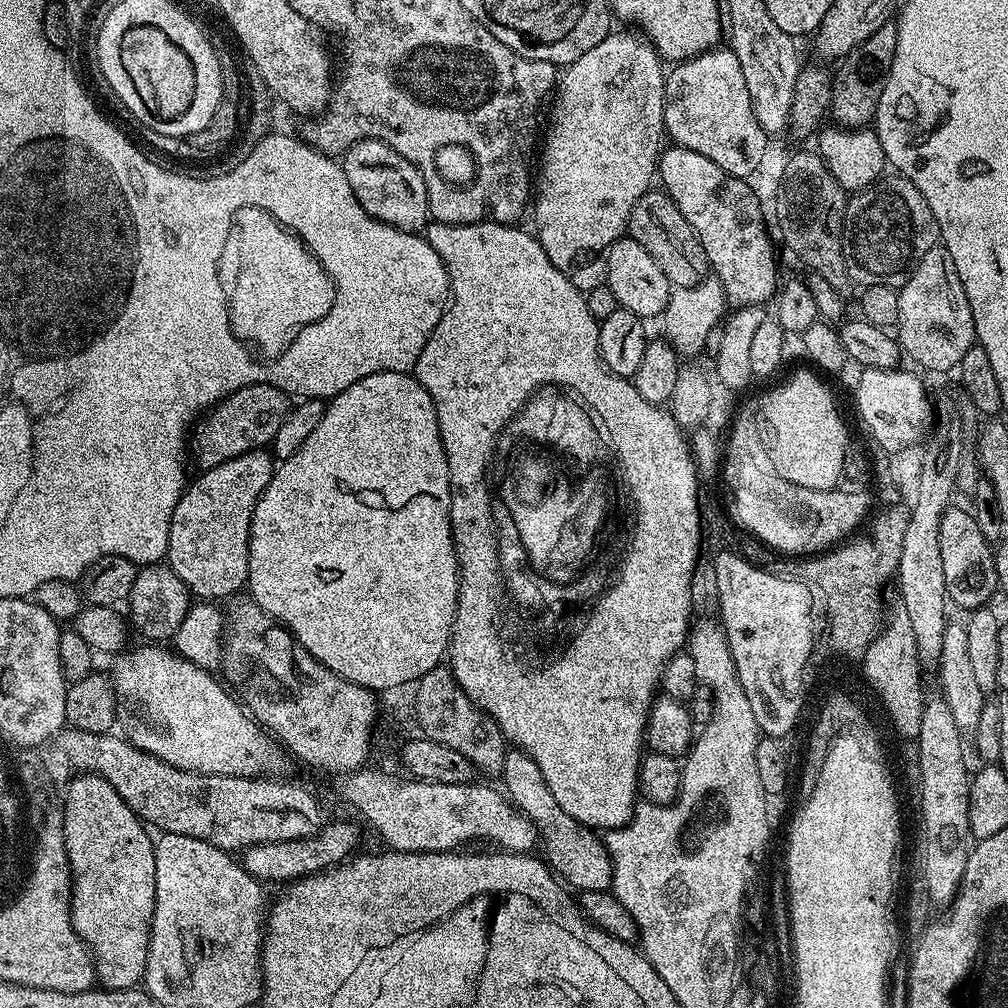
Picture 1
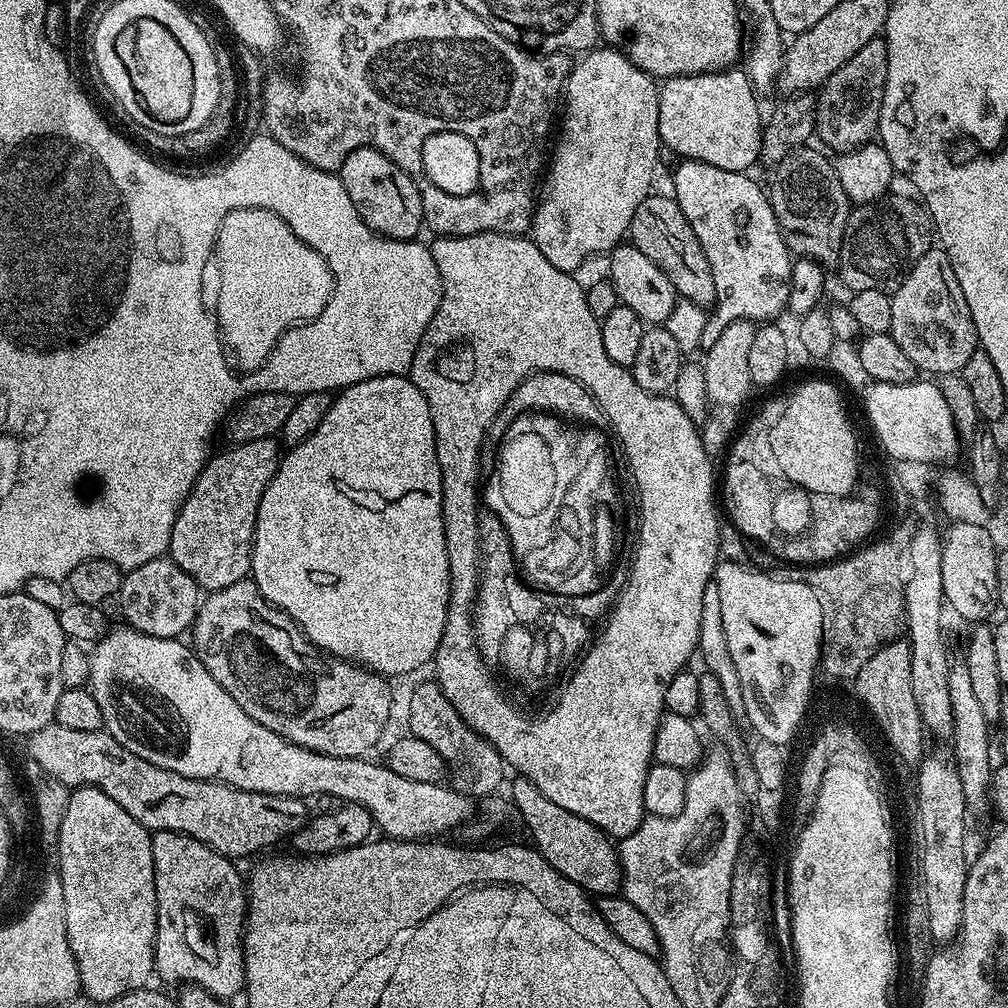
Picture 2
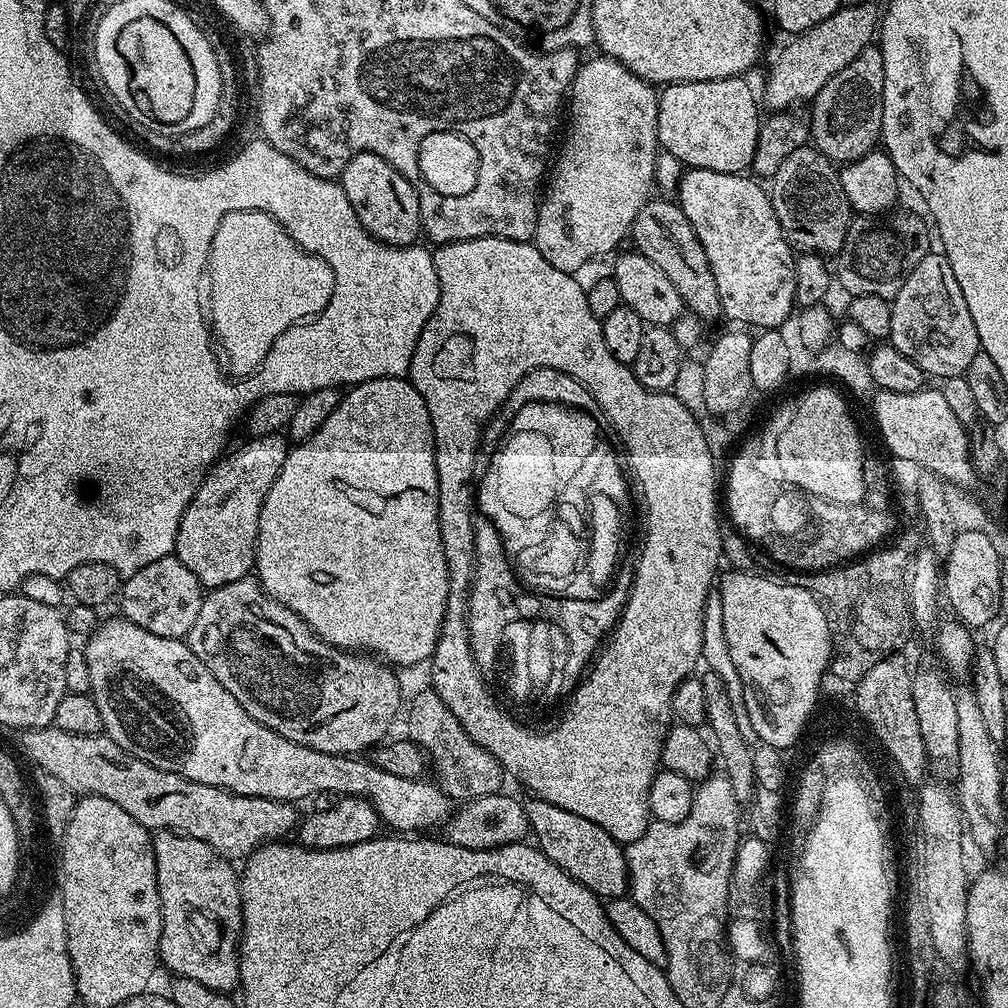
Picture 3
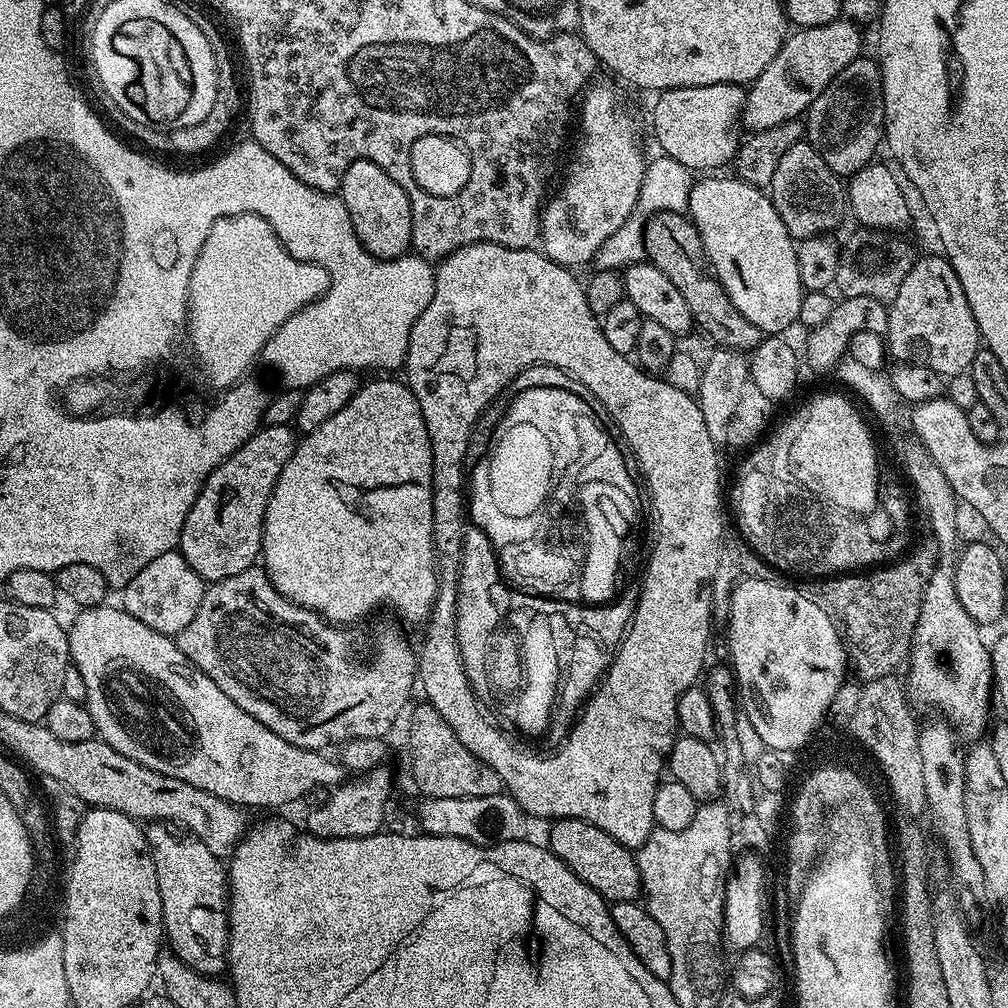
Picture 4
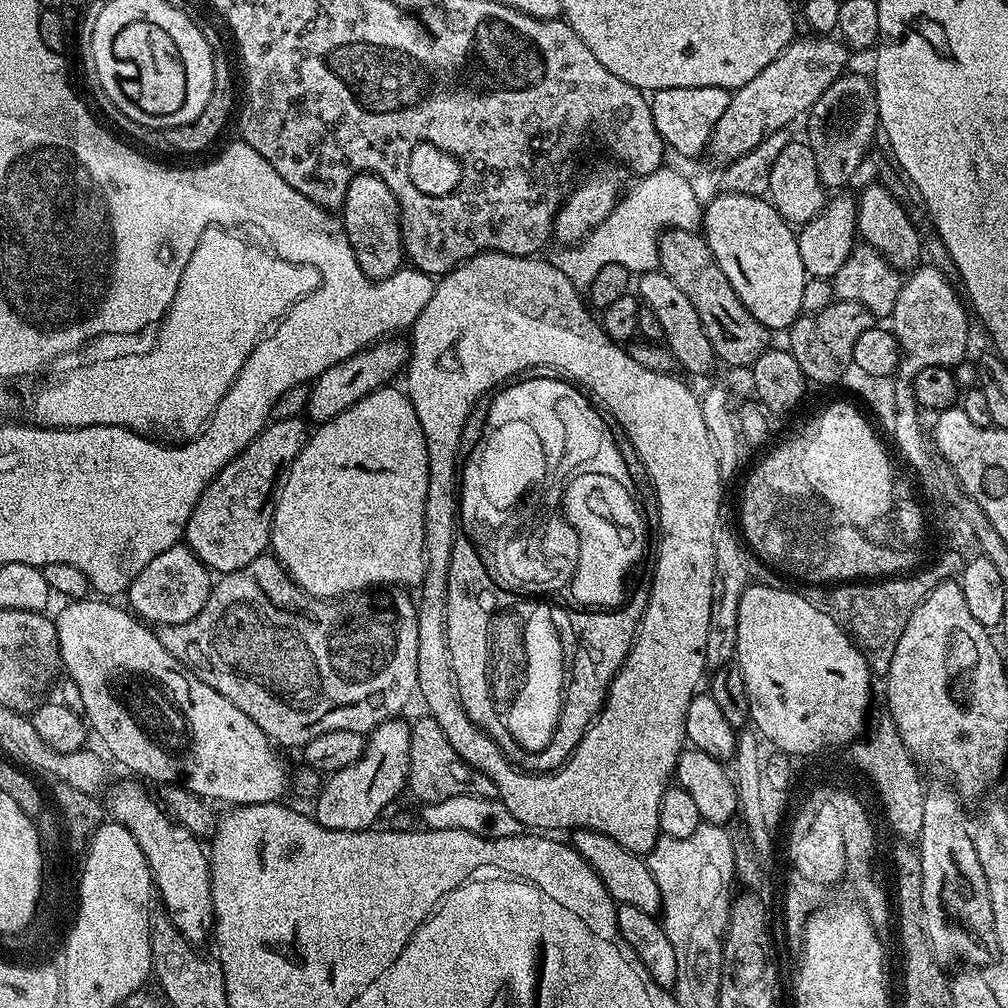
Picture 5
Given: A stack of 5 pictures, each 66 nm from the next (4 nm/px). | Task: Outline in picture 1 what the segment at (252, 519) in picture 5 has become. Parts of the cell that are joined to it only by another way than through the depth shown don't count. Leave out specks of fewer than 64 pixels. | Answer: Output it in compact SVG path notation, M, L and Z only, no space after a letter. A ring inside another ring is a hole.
M255 448L253 452L238 454L238 458L230 458L218 466L203 469L199 473L200 477L193 484L191 481L185 487L178 506L174 506L174 514L170 518L166 564L182 580L193 597L204 602L220 602L223 596L235 597L239 593L236 591L239 588L241 591L247 585L248 543L250 526L254 518L254 506L258 506L258 498L262 498L262 490L266 490L273 471L273 453Z

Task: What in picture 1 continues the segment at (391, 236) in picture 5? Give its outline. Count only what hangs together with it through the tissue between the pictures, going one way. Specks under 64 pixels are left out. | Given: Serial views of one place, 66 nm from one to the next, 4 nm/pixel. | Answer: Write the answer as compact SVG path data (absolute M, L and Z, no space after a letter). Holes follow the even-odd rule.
M359 140L342 153L342 167L354 198L374 219L403 232L423 233L430 223L426 182L422 174L381 140Z

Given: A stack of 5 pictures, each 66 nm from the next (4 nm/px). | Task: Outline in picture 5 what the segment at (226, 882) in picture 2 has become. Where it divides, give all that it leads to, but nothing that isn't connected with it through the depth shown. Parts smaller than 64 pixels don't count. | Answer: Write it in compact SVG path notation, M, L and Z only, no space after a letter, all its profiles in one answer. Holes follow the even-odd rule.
M120 780L107 789L108 797L102 803L107 815L115 823L126 826L134 834L134 842L142 846L146 862L152 871L155 891L164 899L164 908L168 911L167 919L172 922L193 946L200 946L204 939L209 939L214 928L212 919L212 875L208 869L208 852L197 837L185 835L184 844L176 833L177 825L173 817L159 803L152 801L152 796L143 788L143 783L132 780Z

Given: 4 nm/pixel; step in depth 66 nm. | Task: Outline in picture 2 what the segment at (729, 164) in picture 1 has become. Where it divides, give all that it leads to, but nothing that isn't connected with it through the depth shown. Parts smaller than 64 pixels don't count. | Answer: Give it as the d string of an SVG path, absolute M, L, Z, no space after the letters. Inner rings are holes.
M733 66L731 68L725 68L715 72L699 72L697 76L670 76L659 85L659 89L658 134L660 135L661 145L663 145L667 151L669 148L670 151L677 152L677 157L685 160L706 162L710 166L718 166L718 170L730 170L731 172L748 172L749 169L751 169L751 164L754 163L755 160L759 161L761 159L760 143L762 142L764 133L762 131L762 116L760 120L760 108L758 105L756 105L758 95L755 89L752 87L751 80L743 67Z

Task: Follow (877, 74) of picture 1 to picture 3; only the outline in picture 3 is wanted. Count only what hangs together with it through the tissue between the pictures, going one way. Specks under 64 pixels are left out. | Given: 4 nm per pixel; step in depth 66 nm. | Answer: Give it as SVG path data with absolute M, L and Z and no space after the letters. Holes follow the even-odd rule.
M869 46L850 65L830 78L810 102L811 143L836 164L845 164L865 156L879 143L882 122L882 98L885 94L885 58L879 47Z

